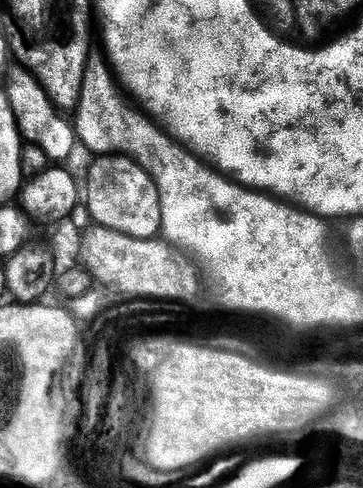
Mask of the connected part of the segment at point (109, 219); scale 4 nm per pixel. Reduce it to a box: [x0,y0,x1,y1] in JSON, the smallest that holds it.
[84,154,162,238]

